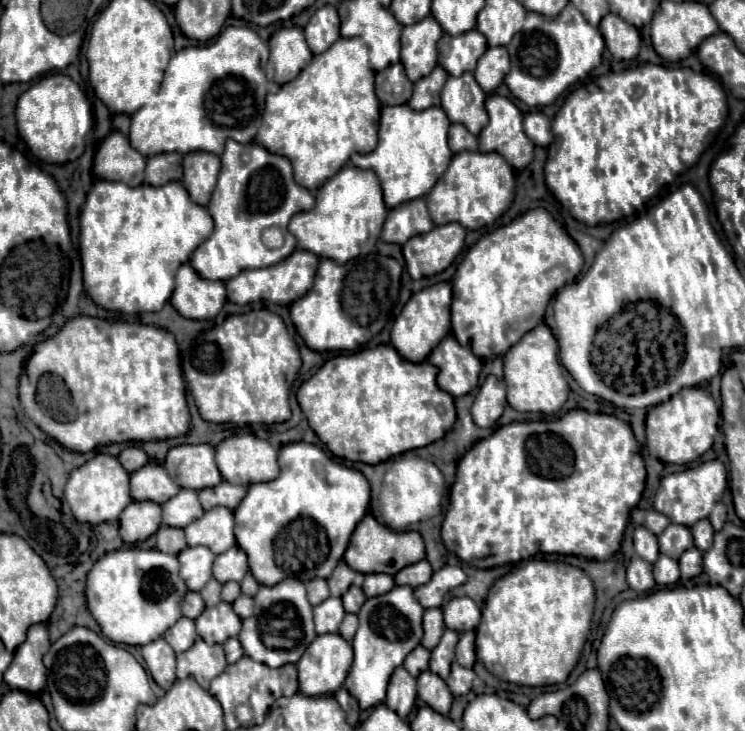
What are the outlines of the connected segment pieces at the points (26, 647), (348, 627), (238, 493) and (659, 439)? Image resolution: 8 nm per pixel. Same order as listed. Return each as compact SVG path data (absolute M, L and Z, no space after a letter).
M35 624L27 632L27 640L15 650L13 664L5 672L9 688L39 694L46 688L47 668L43 666L43 654L49 650L47 626Z
M345 614L345 618L343 618L343 622L341 622L341 628L339 628L339 634L347 640L347 642L351 642L353 640L353 634L357 632L357 616L355 614Z
M221 482L215 488L205 488L199 492L199 502L203 510L211 510L213 506L225 506L229 510L235 510L241 502L241 498L247 494L245 486L235 486L229 482Z
M683 388L667 402L653 406L647 414L647 450L669 464L689 464L705 454L719 430L719 408L705 388Z

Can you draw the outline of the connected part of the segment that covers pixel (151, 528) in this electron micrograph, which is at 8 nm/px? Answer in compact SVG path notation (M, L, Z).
M131 502L121 518L121 538L127 544L145 542L149 536L153 536L161 524L161 506L155 502Z

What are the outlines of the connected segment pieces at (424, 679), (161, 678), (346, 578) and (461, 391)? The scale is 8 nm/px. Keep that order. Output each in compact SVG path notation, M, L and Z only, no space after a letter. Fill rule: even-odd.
M425 670L417 678L417 694L419 698L429 704L439 714L447 714L453 702L453 694L449 692L449 686L443 678L437 678L437 674Z
M153 640L141 648L143 660L147 664L149 674L153 680L163 688L169 690L175 682L175 652L173 648L163 640Z
M341 560L341 562L337 564L337 570L333 570L333 574L327 578L331 596L341 598L341 596L345 594L345 590L349 590L349 586L351 586L355 580L357 580L357 574Z
M451 334L433 348L429 362L439 368L437 386L455 398L469 394L477 386L483 366L481 358L477 358L469 348L461 346Z

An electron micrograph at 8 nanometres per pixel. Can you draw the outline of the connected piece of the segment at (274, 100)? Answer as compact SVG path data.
M339 38L329 50L313 56L311 64L301 74L281 86L277 94L269 94L265 100L263 124L255 142L265 146L271 154L281 154L293 164L293 176L299 186L315 192L321 182L333 178L341 170L353 152L367 154L377 146L377 122L381 104L375 96L375 72L369 68L367 46L361 38Z

